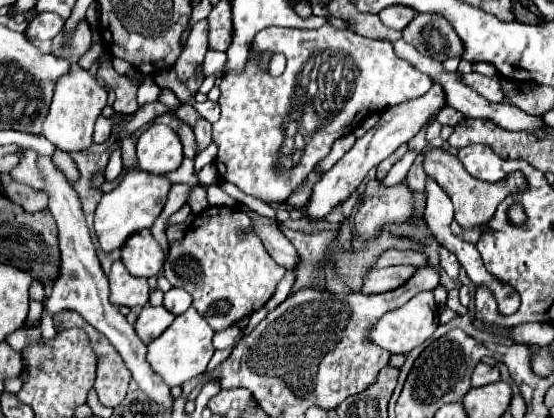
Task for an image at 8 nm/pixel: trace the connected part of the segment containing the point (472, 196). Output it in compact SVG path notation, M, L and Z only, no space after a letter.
M436 149L436 151L430 151L428 155L424 155L424 171L428 173L430 179L434 179L444 191L446 195L452 199L454 203L454 219L460 223L460 227L468 229L468 227L482 227L486 225L496 207L512 193L516 191L522 191L522 187L526 185L524 177L516 171L512 173L506 181L502 183L486 183L486 181L478 181L474 179L472 175L468 175L468 171L464 171L464 165L458 161L458 157L442 151L442 149Z

